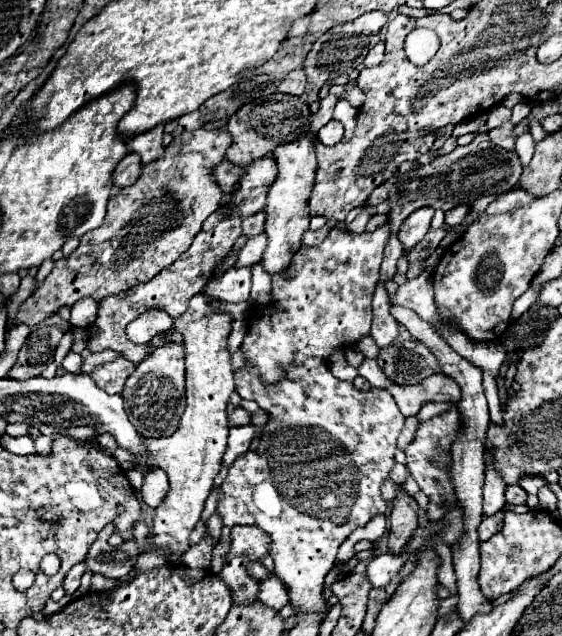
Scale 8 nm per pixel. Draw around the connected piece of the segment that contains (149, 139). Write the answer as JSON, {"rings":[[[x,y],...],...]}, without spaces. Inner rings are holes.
{"rings":[[[156,126],[154,130],[148,130],[146,134],[138,134],[126,140],[126,146],[130,152],[136,152],[142,158],[142,166],[158,160],[164,152],[162,146],[162,132],[164,126]]]}

